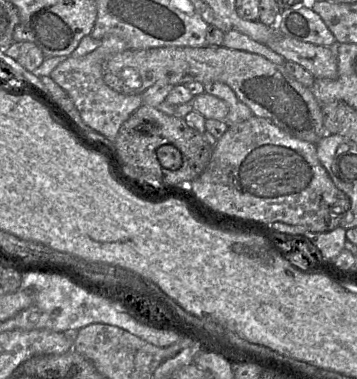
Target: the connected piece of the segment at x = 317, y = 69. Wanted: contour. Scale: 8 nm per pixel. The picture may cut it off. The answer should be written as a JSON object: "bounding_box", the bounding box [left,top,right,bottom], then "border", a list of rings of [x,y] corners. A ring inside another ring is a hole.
{"bounding_box":[266,34,338,80],"border":[[[277,34],[266,46],[284,57],[285,61],[299,64],[315,79],[334,80],[338,76],[338,58],[334,47],[318,46]]]}

